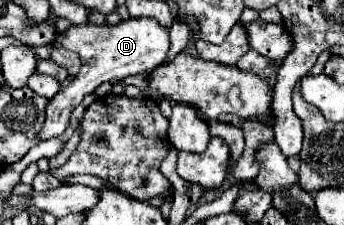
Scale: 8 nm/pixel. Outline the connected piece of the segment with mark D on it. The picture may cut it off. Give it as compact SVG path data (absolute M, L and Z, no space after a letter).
M127 18L121 20L117 26L109 24L81 24L71 26L65 34L55 38L55 44L75 50L81 58L81 70L71 84L67 84L61 92L57 92L47 108L45 108L45 122L37 134L37 140L49 140L53 136L61 136L69 126L69 116L73 108L83 100L83 96L91 94L101 82L117 82L129 74L145 74L151 68L159 66L167 52L169 52L169 30L163 28L153 18Z

